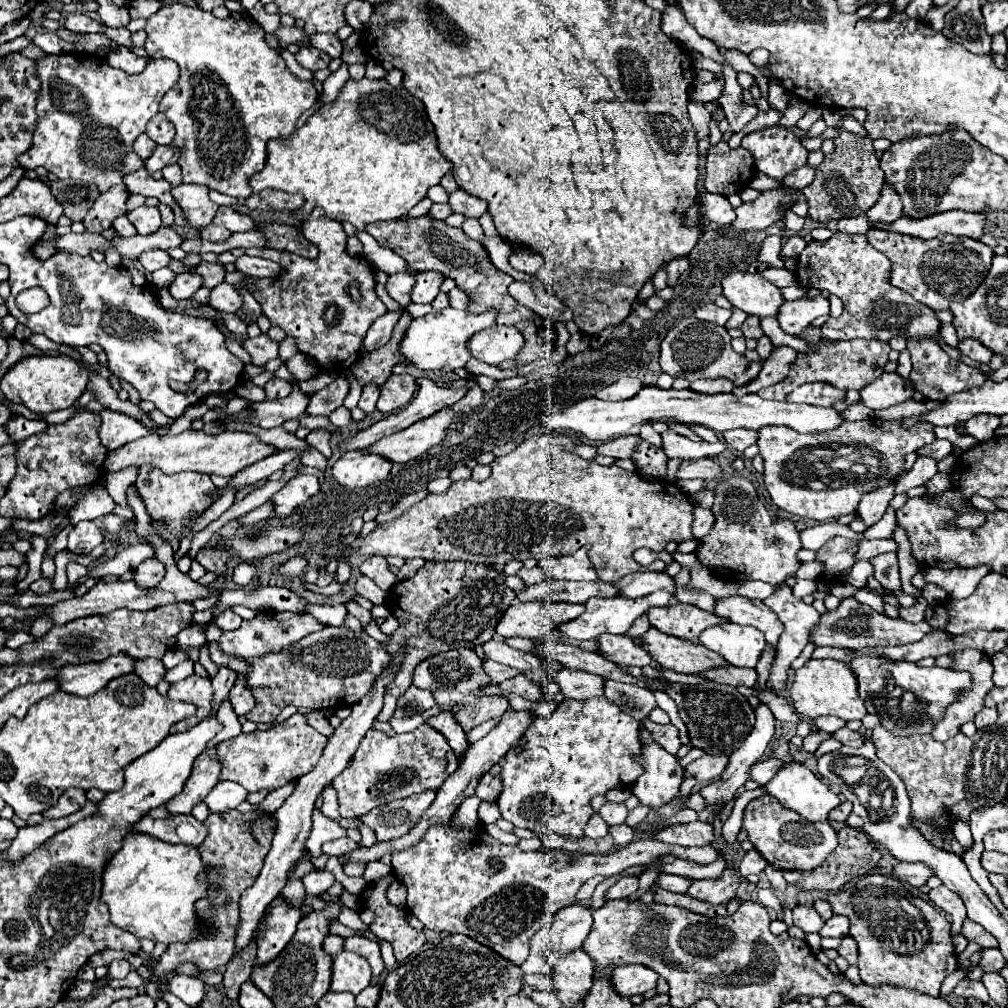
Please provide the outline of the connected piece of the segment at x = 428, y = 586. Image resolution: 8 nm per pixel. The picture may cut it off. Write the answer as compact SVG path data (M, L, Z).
M427 562L423 568L417 570L417 574L413 578L397 582L389 590L385 604L395 614L395 618L399 620L399 630L395 632L395 636L391 636L385 650L389 654L393 654L399 646L405 646L405 660L401 664L401 670L399 670L397 678L385 690L385 704L383 704L383 710L377 716L379 722L389 722L393 718L395 708L397 708L397 700L411 686L413 670L421 660L425 660L433 654L439 654L439 652L453 650L453 648L477 648L477 646L483 646L483 642L489 642L489 638L493 638L497 622L503 618L507 606L517 598L515 590L507 588L505 578L507 578L507 574L503 570L495 570L493 566L487 566L487 564Z

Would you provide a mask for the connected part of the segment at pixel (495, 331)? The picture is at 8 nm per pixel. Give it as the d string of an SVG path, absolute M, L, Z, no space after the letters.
M493 326L475 334L469 340L469 350L477 360L489 366L499 366L501 362L515 360L523 344L523 336L513 326Z

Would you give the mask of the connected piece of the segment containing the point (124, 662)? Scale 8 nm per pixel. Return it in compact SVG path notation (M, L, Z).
M121 652L117 656L109 656L101 662L85 662L85 664L69 664L61 670L57 680L61 682L61 690L77 696L91 696L107 686L109 680L133 672L137 660L129 654Z

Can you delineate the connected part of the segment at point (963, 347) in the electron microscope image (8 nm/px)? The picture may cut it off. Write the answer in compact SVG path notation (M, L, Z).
M963 338L959 342L959 350L961 350L961 354L965 354L965 356L977 360L977 362L985 362L985 364L993 356L993 352L987 346L983 346L979 340L975 340L975 338Z

